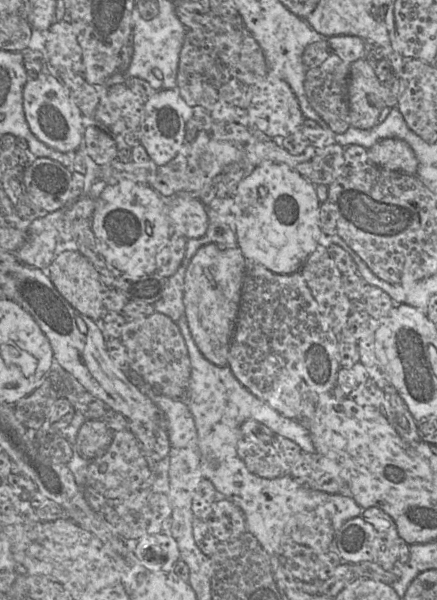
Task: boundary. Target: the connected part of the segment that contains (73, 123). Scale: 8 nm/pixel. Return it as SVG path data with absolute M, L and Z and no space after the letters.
M51 74L28 80L23 88L23 108L31 132L46 145L64 152L74 152L83 143L87 120L61 78Z

